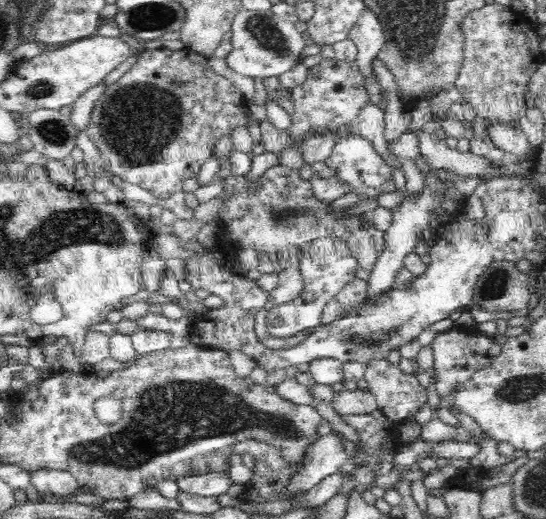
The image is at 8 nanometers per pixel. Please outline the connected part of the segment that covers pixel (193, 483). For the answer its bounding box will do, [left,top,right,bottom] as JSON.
[175,471,233,497]

